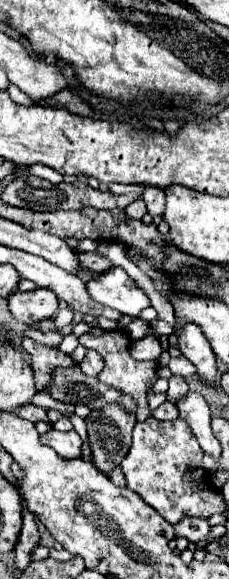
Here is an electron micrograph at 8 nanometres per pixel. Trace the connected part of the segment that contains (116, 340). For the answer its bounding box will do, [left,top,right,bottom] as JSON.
[81,329,159,421]

